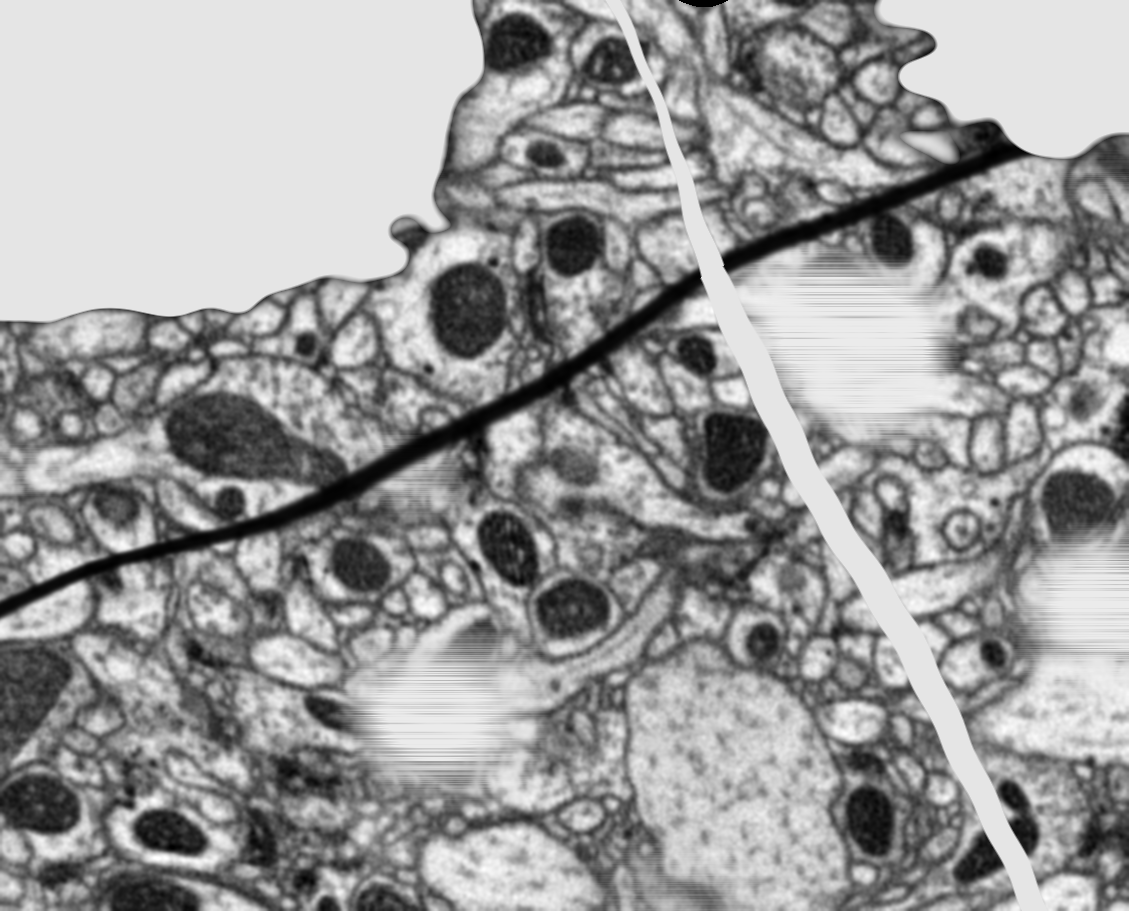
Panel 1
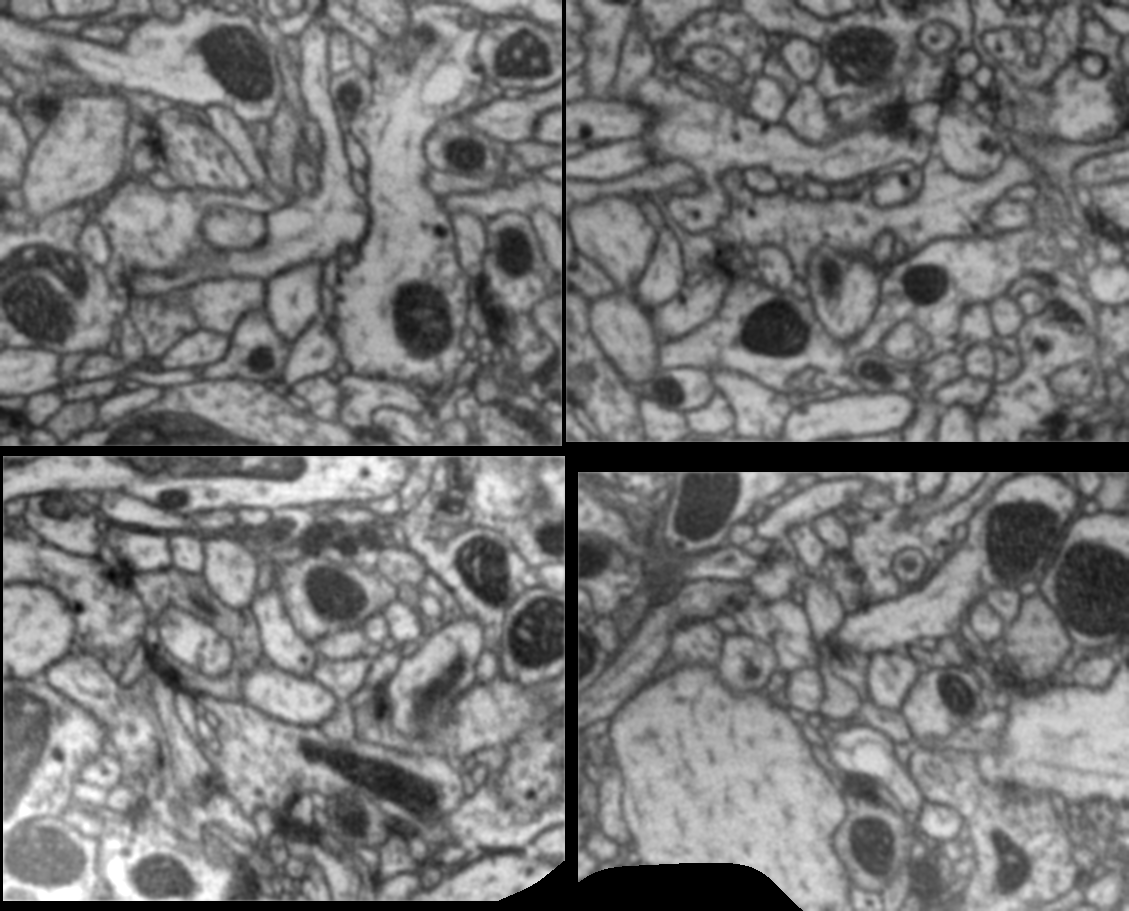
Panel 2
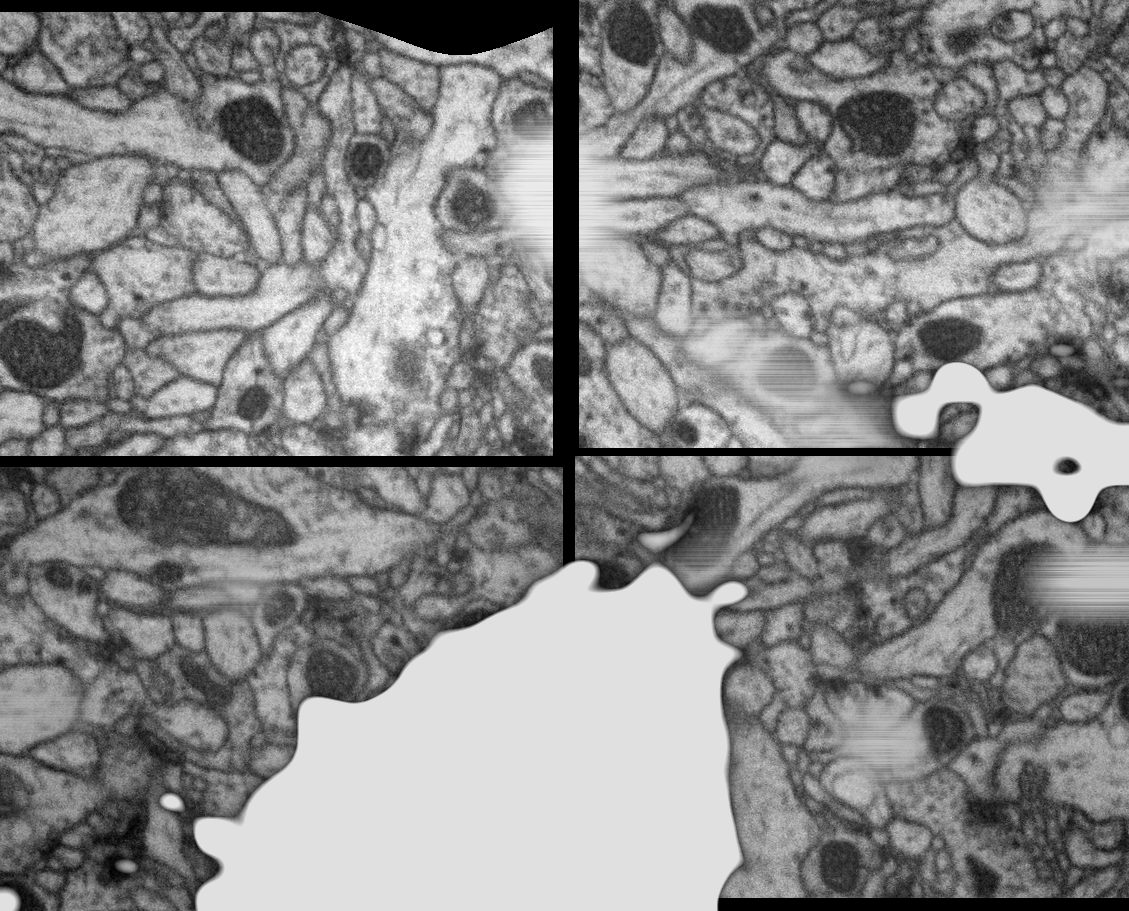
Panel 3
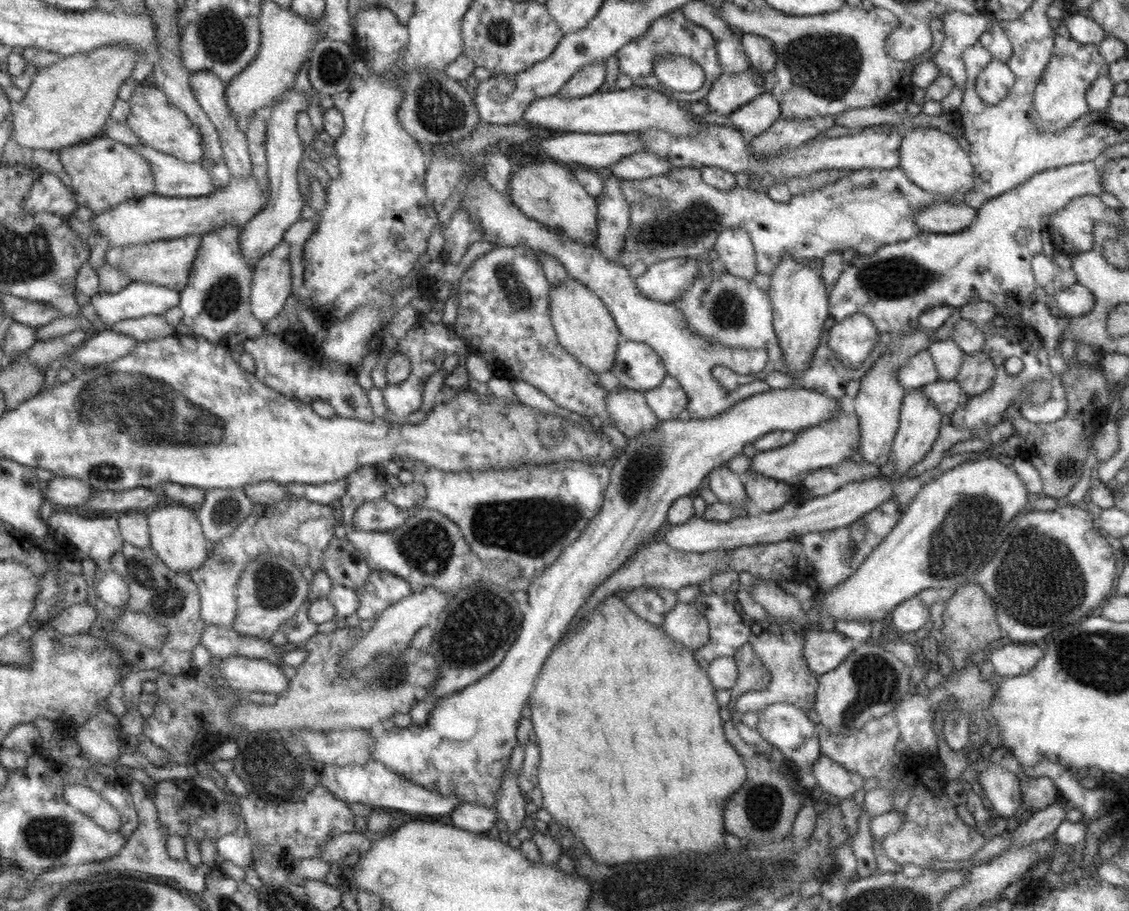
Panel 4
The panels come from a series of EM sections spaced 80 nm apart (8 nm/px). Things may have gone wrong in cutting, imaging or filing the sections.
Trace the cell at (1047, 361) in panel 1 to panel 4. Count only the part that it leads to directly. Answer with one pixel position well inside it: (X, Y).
(947, 357)

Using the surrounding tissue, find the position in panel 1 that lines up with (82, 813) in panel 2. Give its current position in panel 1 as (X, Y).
(74, 760)

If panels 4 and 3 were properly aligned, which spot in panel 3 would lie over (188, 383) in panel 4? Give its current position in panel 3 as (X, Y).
(236, 479)

